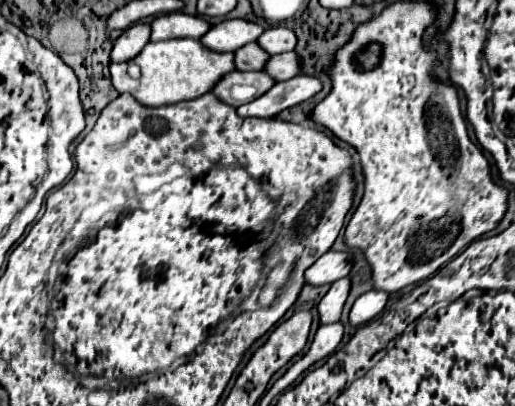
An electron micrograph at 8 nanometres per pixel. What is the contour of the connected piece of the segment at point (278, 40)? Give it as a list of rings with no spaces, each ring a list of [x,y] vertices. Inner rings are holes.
[[[269,27],[261,37],[259,37],[259,45],[269,53],[269,55],[277,55],[277,53],[285,53],[285,51],[293,51],[297,45],[297,37],[291,29],[287,27]]]

